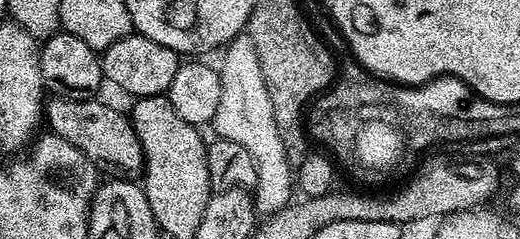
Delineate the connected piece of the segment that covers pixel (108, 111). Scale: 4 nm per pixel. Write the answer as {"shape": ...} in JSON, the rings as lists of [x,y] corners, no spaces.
{"shape":[[[52,96],[47,99],[46,102],[46,126],[51,133],[57,134],[58,136],[62,136],[64,140],[70,140],[70,144],[74,144],[74,148],[78,148],[82,153],[85,154],[88,159],[92,161],[94,165],[96,165],[101,171],[107,172],[109,170],[109,175],[112,176],[136,176],[143,171],[144,168],[144,153],[142,152],[142,144],[138,140],[138,136],[134,132],[134,128],[132,127],[131,117],[127,113],[124,114],[120,110],[115,110],[112,106],[107,106],[104,102],[92,102],[96,100],[89,100],[84,96]]]}

